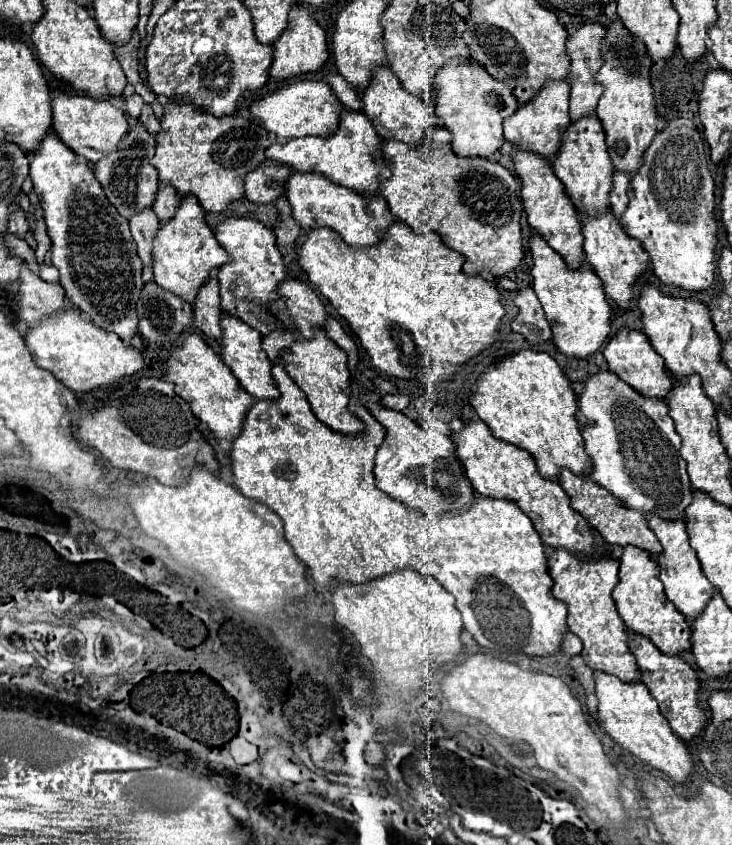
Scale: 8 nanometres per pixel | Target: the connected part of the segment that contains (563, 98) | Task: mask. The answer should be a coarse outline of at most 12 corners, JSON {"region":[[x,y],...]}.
{"region":[[549,80],[503,122],[505,140],[551,160],[569,124],[569,84]]}

